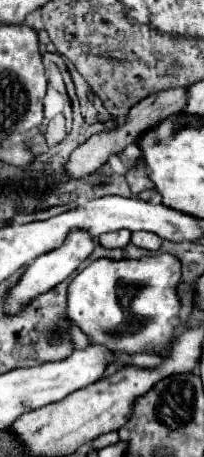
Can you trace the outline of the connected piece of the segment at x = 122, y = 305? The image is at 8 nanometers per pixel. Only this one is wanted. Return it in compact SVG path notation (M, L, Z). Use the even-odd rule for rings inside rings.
M171 254L145 256L141 260L107 260L99 258L91 262L83 272L75 276L69 286L69 318L91 338L93 344L101 344L113 352L123 354L161 354L169 348L179 322L181 302L177 298L177 286L181 278L181 264Z

